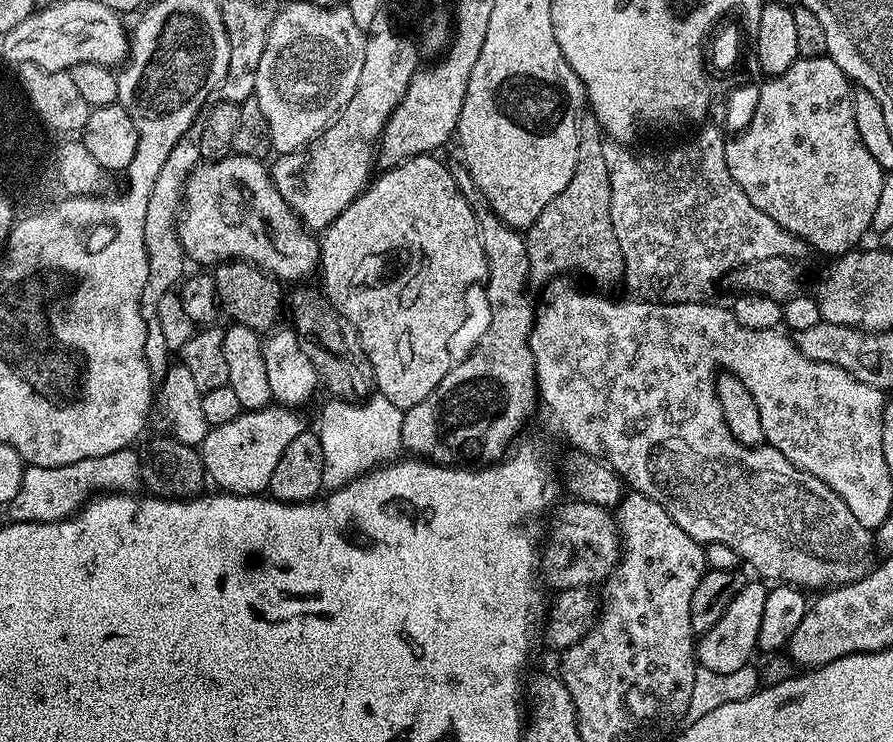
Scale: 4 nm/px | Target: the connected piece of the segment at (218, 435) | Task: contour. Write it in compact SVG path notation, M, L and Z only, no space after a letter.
M269 406L255 410L245 410L240 413L234 422L225 422L217 428L209 427L206 438L200 445L198 451L204 470L209 481L217 484L217 489L234 496L255 496L263 493L270 482L270 474L274 474L274 466L278 466L278 458L282 458L282 450L298 438L300 432L305 431L306 424L300 421L299 411L288 406Z

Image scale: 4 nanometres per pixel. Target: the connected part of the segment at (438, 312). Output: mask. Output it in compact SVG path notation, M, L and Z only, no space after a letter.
M432 154L412 156L409 160L397 164L395 168L381 171L381 176L377 175L361 192L360 197L350 202L350 206L346 206L346 210L342 210L338 218L334 218L332 225L324 229L318 240L320 245L318 272L319 275L324 275L322 291L328 297L328 301L340 311L342 318L346 318L350 326L354 326L364 347L364 355L367 356L372 367L375 391L403 410L413 408L415 404L422 402L422 398L430 395L438 386L438 382L442 382L450 367L448 343L455 338L456 331L460 328L460 319L464 316L464 295L467 294L471 284L476 284L479 280L481 283L488 275L488 263L476 229L476 215L472 213L472 205L468 203L462 190L458 190L456 179L452 176L452 168L444 165L440 160L435 160L436 158Z

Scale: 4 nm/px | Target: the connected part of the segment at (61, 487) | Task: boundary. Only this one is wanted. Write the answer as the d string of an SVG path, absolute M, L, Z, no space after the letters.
M126 447L114 450L114 454L102 454L102 458L70 462L70 466L25 467L22 486L18 486L18 494L8 501L6 511L13 521L54 522L76 515L97 494L132 494L140 487L140 452Z

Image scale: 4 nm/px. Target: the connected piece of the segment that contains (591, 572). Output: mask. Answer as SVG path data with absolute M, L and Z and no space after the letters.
M579 498L573 499L573 504L564 504L561 503L559 505L560 508L560 517L556 520L556 541L553 542L552 545L549 546L548 549L543 549L542 552L542 572L548 575L548 580L553 584L553 589L559 590L562 588L586 588L592 585L595 585L595 580L597 582L603 582L608 579L608 576L615 569L616 562L620 558L620 554L622 551L622 541L620 538L620 529L614 519L613 513L606 508L599 508L598 506L594 506L593 504L587 504L584 500Z

